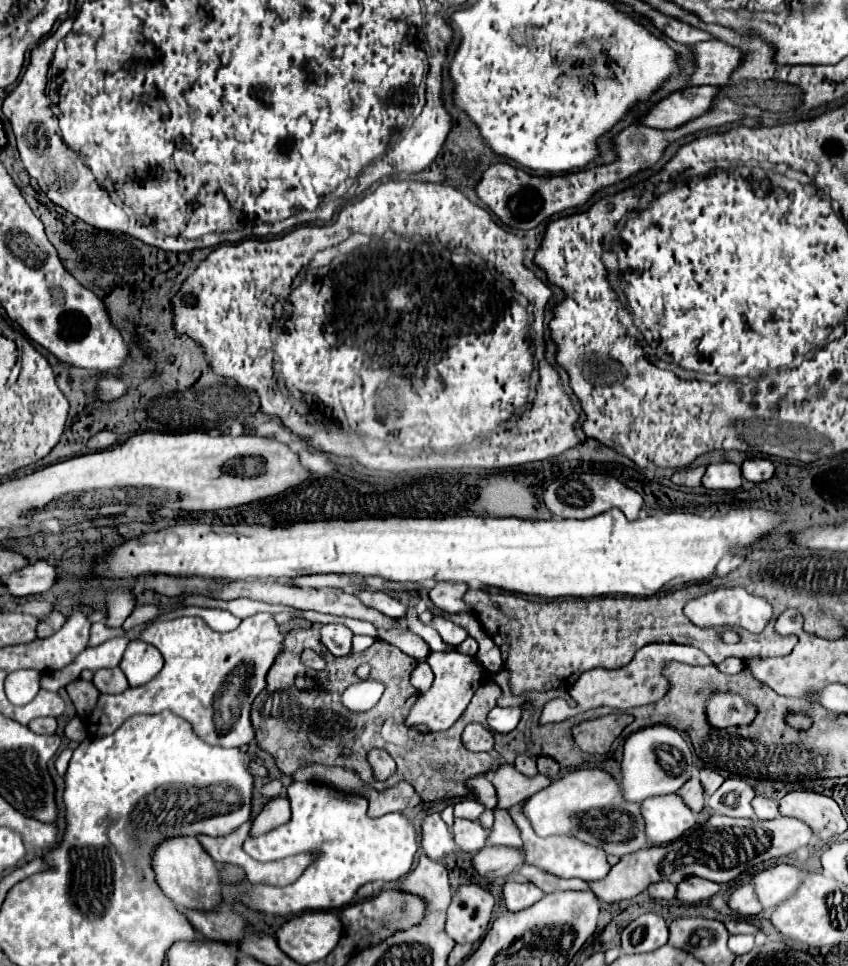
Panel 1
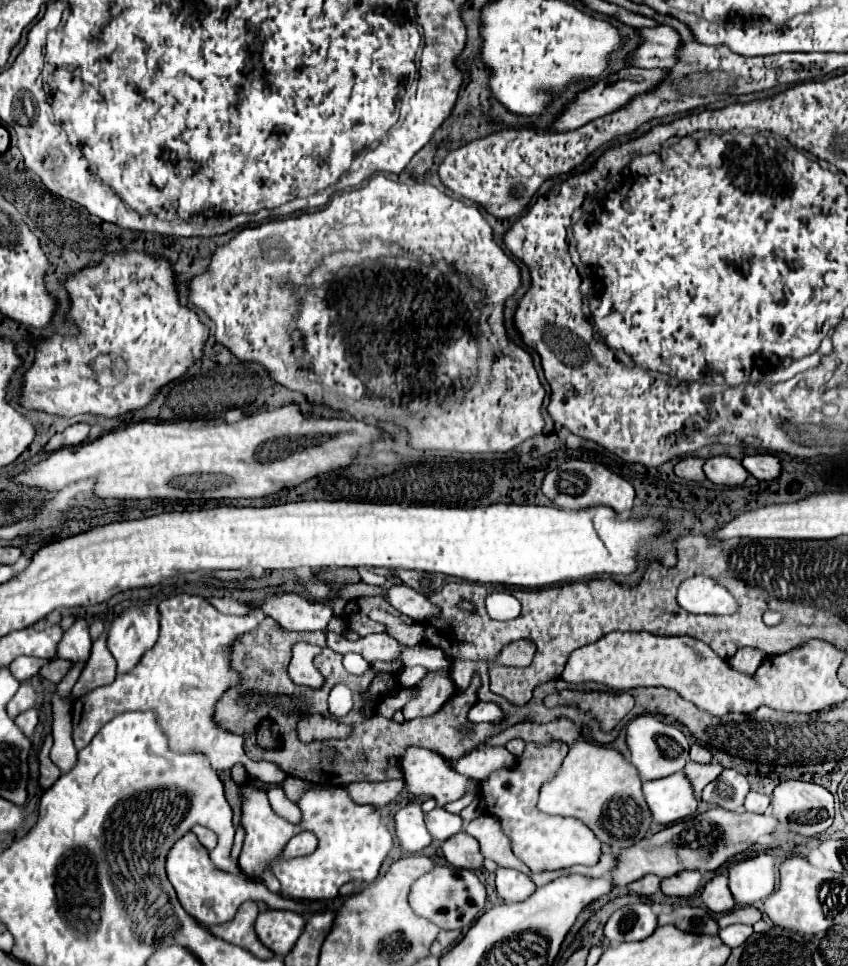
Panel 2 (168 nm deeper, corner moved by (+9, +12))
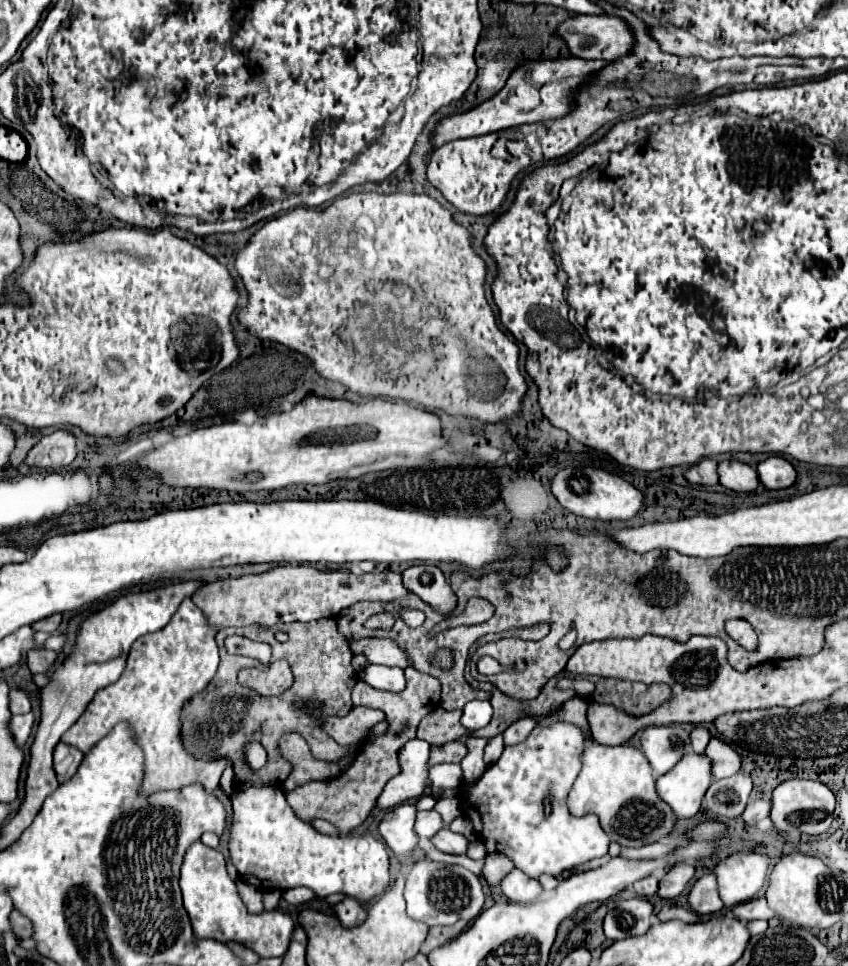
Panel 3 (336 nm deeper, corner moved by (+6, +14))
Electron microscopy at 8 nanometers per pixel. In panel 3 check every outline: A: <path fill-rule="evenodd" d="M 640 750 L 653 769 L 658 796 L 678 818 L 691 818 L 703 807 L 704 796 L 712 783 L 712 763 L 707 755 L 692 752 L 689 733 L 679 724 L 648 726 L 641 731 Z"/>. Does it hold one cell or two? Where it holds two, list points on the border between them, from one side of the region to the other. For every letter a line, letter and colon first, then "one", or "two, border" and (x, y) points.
A: two, border (691, 751), (686, 752), (670, 769), (656, 777)

